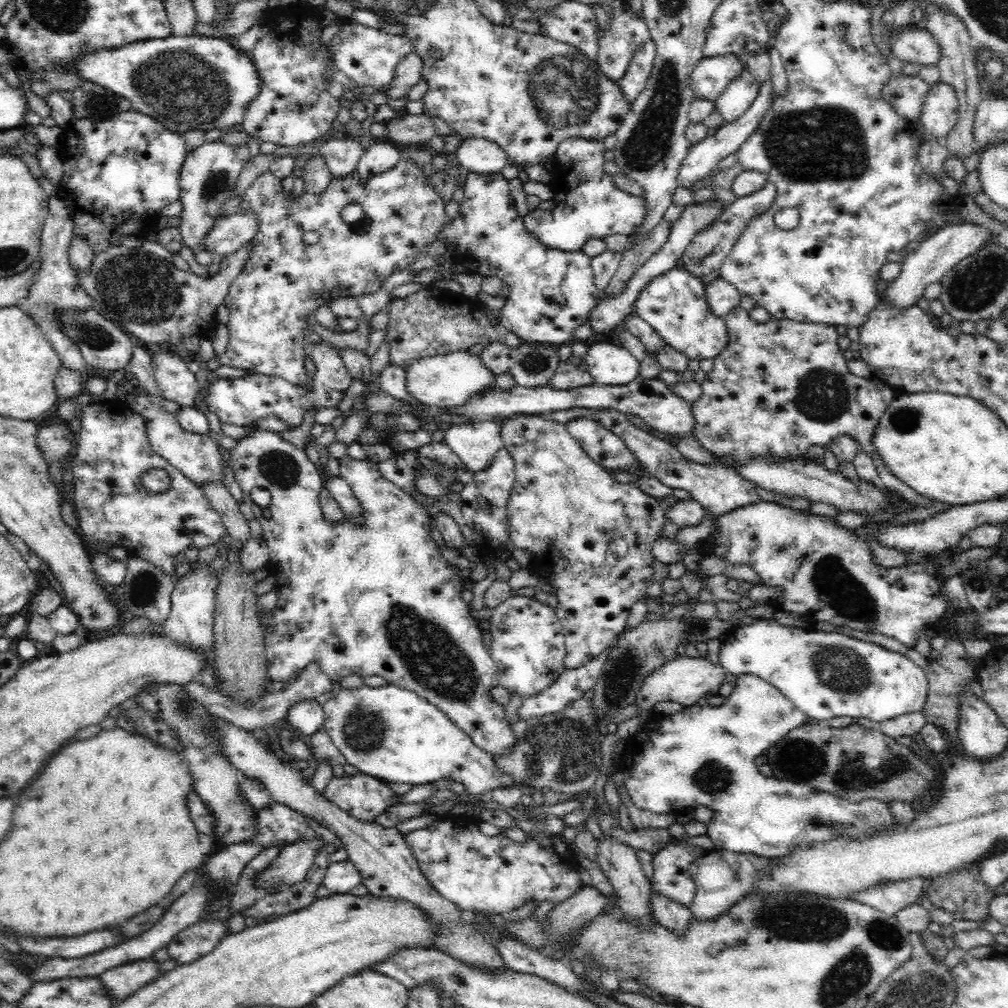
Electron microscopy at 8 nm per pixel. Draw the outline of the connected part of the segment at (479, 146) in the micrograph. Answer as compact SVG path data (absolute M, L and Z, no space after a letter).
M484 138L464 139L454 153L459 166L470 173L498 173L509 163L504 149L498 143Z

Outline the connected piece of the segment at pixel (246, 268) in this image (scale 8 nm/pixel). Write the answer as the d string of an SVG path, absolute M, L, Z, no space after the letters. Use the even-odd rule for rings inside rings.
M401 158L397 165L386 172L369 176L366 179L360 178L356 171L346 174L344 178L334 178L332 176L330 184L326 190L323 190L319 195L310 194L304 191L301 195L295 196L294 190L289 190L287 193L282 187L282 180L274 177L270 171L258 175L252 183L246 188L243 196L240 196L238 207L240 210L252 211L258 220L258 231L254 234L252 240L246 242L246 249L250 249L250 256L248 260L242 264L242 270L237 274L237 277L231 282L228 294L225 296L223 304L228 310L228 320L226 322L229 330L229 345L226 347L225 353L220 356L220 362L224 366L234 366L234 368L246 368L252 373L259 375L266 375L270 377L282 377L294 386L302 386L302 389L307 390L306 396L310 398L312 386L304 386L306 382L312 382L313 378L306 376L304 369L304 357L306 354L303 350L303 343L306 342L306 332L308 332L309 317L315 318L315 311L321 306L331 308L332 302L336 302L338 298L357 298L357 300L364 295L375 293L385 282L389 276L398 270L406 270L415 262L416 258L422 253L424 254L425 248L431 245L440 232L440 228L446 223L446 217L449 213L449 206L446 204L442 197L438 194L431 193L426 178L424 178L424 171L416 167L412 161L406 161ZM307 232L317 232L320 234L319 242L315 245L304 243L304 235Z

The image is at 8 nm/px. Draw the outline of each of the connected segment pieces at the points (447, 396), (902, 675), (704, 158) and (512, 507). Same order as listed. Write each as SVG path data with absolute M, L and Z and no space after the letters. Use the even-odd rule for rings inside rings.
M468 350L419 358L410 361L405 371L408 395L412 395L421 404L436 405L439 408L464 405L470 397L476 397L478 393L484 393L494 386L494 375L486 369L478 355L471 354Z
M772 618L769 620L758 619L754 624L740 625L732 629L732 634L721 643L719 650L719 663L722 665L722 669L725 670L725 680L720 686L718 686L716 696L725 699L729 696L728 694L730 694L731 684L727 681L728 675L752 674L778 688L778 690L780 690L780 692L782 692L782 694L794 704L794 707L801 710L807 717L816 718L818 721L827 721L830 720L830 718L834 718L834 716L850 716L854 721L858 718L867 718L875 723L882 722L882 720L888 720L888 718L894 718L894 716L900 716L900 714L910 714L911 712L923 711L928 698L928 679L925 675L925 669L916 665L912 660L908 659L906 655L886 649L886 647L878 645L872 641L843 635L838 631L810 630L802 627L784 626L776 623Z
M766 81L761 84L760 92L758 92L758 98L752 102L750 108L734 122L724 123L720 125L715 133L706 136L696 144L691 144L689 148L689 153L686 154L685 160L681 162L681 166L678 169L677 182L680 185L689 185L691 186L698 182L704 180L706 177L710 176L712 170L716 170L718 162L724 160L726 156L730 156L738 150L738 146L746 140L747 136L750 136L750 133L753 130L756 130L756 126L760 124L762 116L764 116L766 110L770 108L770 99L773 96L773 85L772 82Z
M514 414L512 417L506 417L501 422L502 447L511 455L515 463L516 475L514 489L507 505L507 529L510 542L515 548L528 550L532 554L533 562L552 562L552 564L536 564L536 570L538 570L538 574L542 578L546 578L546 580L552 578L552 586L556 588L556 598L560 600L560 604L556 606L555 613L561 620L561 627L565 636L566 654L562 665L565 666L566 670L570 670L584 666L586 662L590 662L593 658L596 658L604 648L608 648L608 645L614 640L615 635L620 635L622 630L624 630L632 606L647 596L646 588L648 588L648 582L653 579L652 574L655 572L654 568L652 568L654 558L652 558L650 546L653 545L656 538L660 537L660 529L664 526L665 522L665 513L663 502L654 499L654 497L644 493L630 483L621 484L620 482L615 482L615 479L606 469L595 464L586 455L586 452L578 445L578 441L568 433L565 424L551 420L549 417L547 418L545 418L544 414ZM622 547L626 549L624 556L620 554L618 558L616 556L608 558L608 550L620 550Z

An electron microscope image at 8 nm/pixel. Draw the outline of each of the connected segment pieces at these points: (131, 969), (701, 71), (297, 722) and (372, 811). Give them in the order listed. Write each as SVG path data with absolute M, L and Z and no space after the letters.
M151 955L145 960L138 960L118 966L104 972L99 978L112 998L129 997L135 990L140 990L163 975L161 964L154 961Z
M737 55L704 56L692 70L690 83L698 99L715 101L743 71Z
M316 699L301 701L288 710L284 720L294 731L310 736L324 724L324 706L320 705Z
M364 773L344 775L328 784L323 794L352 818L374 823L388 806L396 805L396 794L388 783Z

